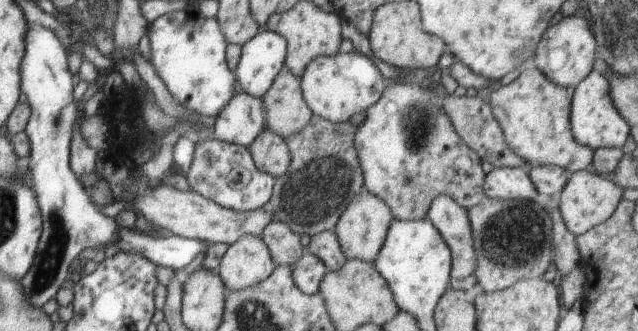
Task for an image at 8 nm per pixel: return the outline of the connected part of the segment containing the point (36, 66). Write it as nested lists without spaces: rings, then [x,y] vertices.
[[[30,25],[29,33],[27,34],[27,53],[21,69],[23,92],[27,96],[27,102],[30,103],[33,112],[26,130],[30,140],[30,158],[27,160],[29,164],[28,178],[30,178],[32,189],[36,192],[37,202],[40,205],[43,216],[43,233],[37,252],[37,259],[34,260],[33,267],[28,271],[28,274],[21,280],[21,288],[28,305],[42,309],[47,302],[55,299],[56,294],[62,288],[60,284],[64,284],[66,279],[69,279],[70,264],[76,258],[86,256],[93,249],[102,249],[110,245],[117,246],[118,253],[141,255],[155,265],[170,267],[174,271],[186,268],[188,264],[194,262],[194,259],[202,251],[206,251],[208,244],[198,239],[189,239],[174,234],[166,235],[166,238],[155,239],[130,227],[124,228],[124,226],[120,226],[116,222],[114,217],[102,214],[99,207],[92,203],[88,188],[86,188],[82,178],[71,167],[73,128],[76,126],[78,118],[82,116],[81,106],[78,106],[74,96],[74,89],[78,81],[76,76],[72,76],[72,72],[70,72],[67,52],[64,50],[62,42],[58,40],[58,36],[52,30],[38,25]]]

